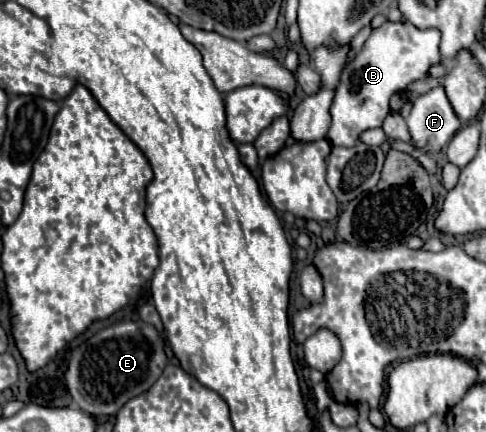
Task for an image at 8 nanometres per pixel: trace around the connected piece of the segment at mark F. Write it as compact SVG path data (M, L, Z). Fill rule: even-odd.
M437 86L413 100L413 110L407 116L407 126L413 140L417 142L417 150L435 154L459 130L461 120L455 114L445 88Z

